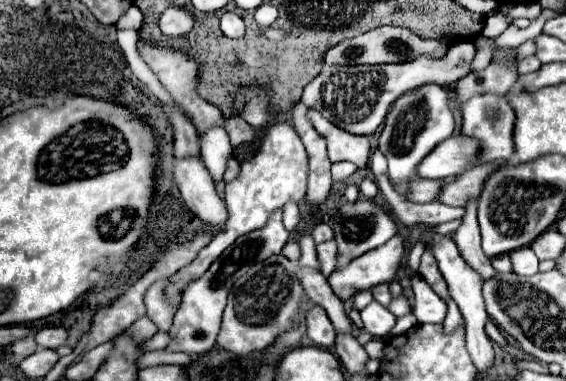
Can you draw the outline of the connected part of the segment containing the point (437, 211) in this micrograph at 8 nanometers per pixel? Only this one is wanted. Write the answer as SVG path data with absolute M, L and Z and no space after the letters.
M380 174L376 176L376 184L380 188L380 192L384 194L386 204L390 206L392 214L406 226L416 226L416 224L442 224L442 222L450 222L456 218L462 218L466 214L466 208L454 208L442 202L430 202L430 204L416 204L416 202L408 202L402 200L400 194L396 194L394 186L388 180L388 174Z

